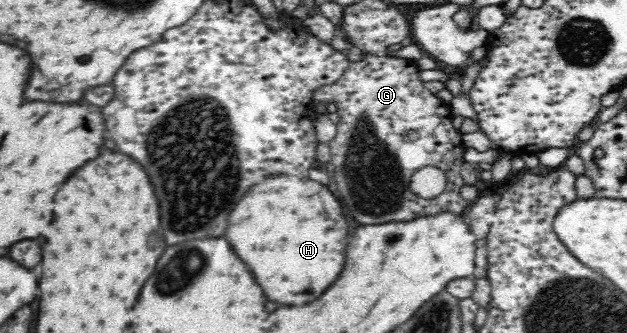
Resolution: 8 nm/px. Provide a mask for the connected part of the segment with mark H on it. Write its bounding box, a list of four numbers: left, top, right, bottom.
[226,175,352,305]

